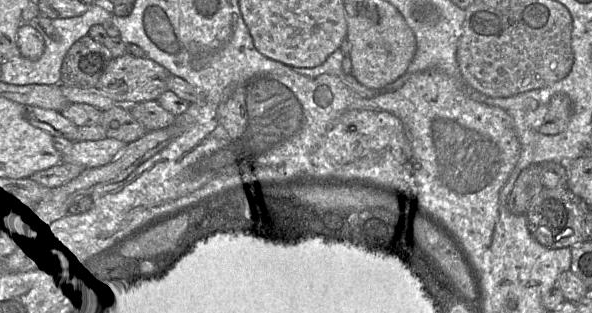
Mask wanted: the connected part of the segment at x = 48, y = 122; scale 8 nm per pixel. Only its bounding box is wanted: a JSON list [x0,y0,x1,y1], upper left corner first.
[27,107,78,141]

